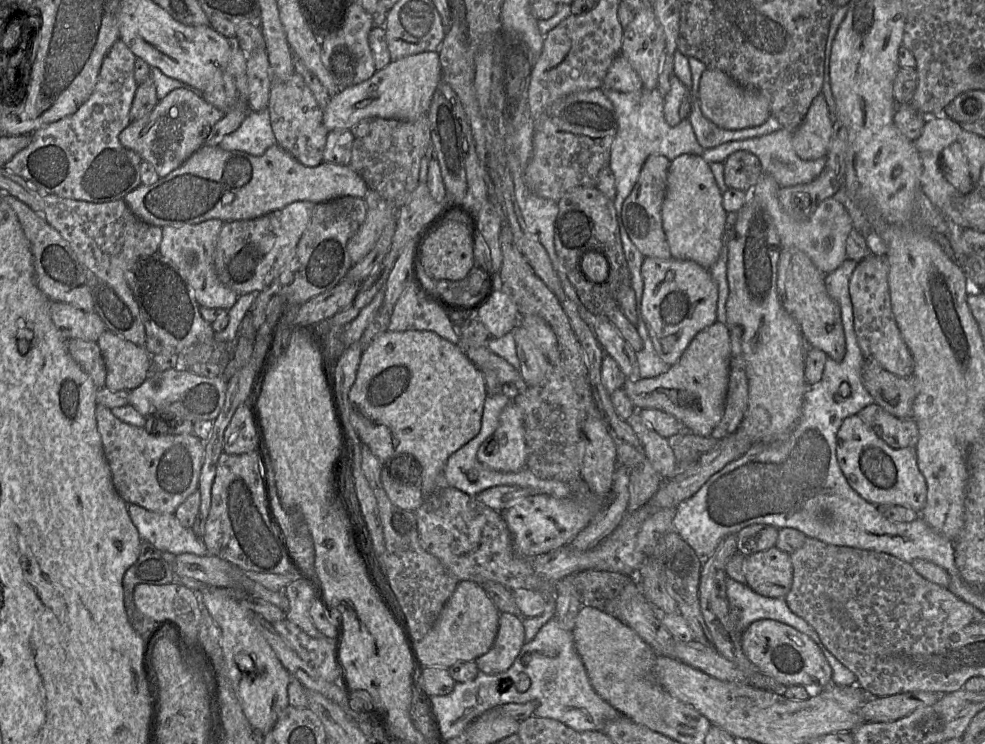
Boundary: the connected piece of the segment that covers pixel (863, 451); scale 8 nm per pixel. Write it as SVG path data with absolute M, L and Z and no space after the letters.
M858 415L847 417L837 432L836 456L850 487L874 504L894 504L910 508L919 515L927 500L927 484L917 464L916 447L893 449Z

